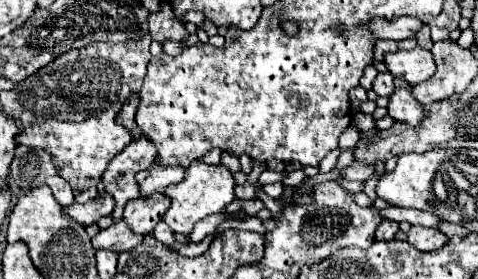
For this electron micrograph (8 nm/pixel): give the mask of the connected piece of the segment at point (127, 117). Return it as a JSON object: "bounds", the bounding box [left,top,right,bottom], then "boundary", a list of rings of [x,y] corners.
{"bounds":[119,95,141,139],"boundary":[[[133,95],[133,97],[131,97],[131,103],[127,103],[127,107],[119,113],[119,117],[121,117],[119,121],[121,121],[127,129],[131,129],[131,133],[133,133],[135,139],[137,139],[139,133],[141,133],[139,127],[137,127],[137,123],[135,123],[135,119],[133,119],[133,117],[135,117],[135,111],[137,111],[137,105],[139,105],[139,95]]]}

